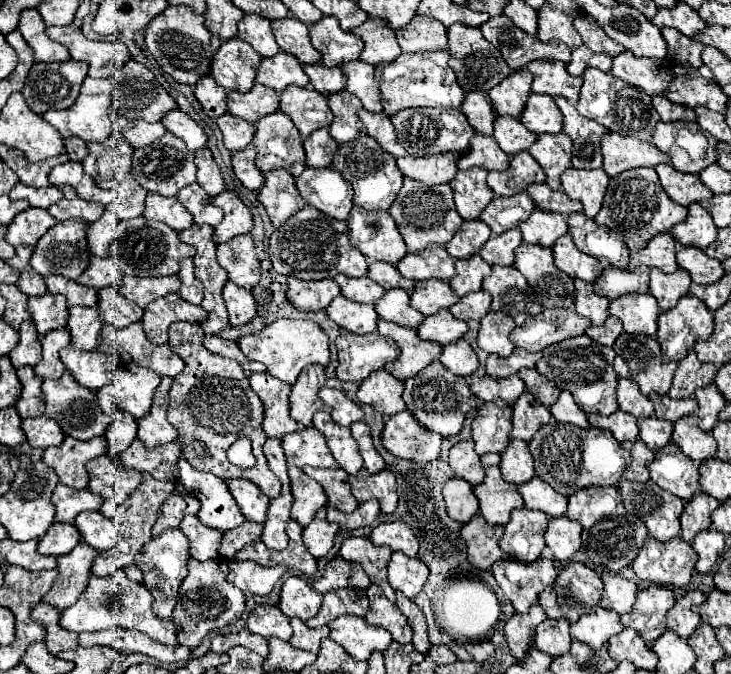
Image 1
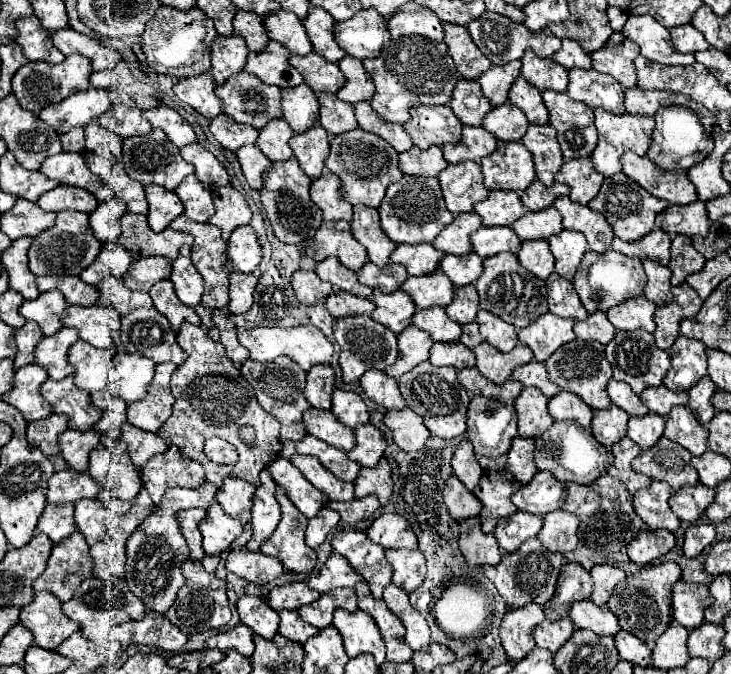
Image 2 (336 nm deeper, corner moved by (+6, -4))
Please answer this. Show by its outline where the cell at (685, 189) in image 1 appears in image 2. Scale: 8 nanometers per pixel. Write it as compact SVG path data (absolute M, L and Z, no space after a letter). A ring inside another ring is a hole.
M626 153L622 163L622 171L658 199L670 203L692 203L698 199L696 187L684 171L660 171L648 157L636 153Z

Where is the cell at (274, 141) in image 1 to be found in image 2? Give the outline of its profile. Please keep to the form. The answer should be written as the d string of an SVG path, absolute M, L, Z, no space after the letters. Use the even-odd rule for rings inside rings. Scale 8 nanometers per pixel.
M272 119L258 135L256 145L270 161L288 161L292 157L292 149L288 145L294 135L292 127L284 119Z

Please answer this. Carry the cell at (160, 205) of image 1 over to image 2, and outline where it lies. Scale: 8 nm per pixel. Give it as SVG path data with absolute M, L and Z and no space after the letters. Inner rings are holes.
M146 185L146 199L150 205L148 211L148 225L154 229L154 233L164 231L172 219L184 213L182 201L176 197L176 193L160 187L160 185Z

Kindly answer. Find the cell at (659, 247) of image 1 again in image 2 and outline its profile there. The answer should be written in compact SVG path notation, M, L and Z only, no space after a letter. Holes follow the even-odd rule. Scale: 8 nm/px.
M660 229L650 231L646 237L642 237L640 241L634 241L634 243L614 239L612 249L620 251L628 257L642 259L642 261L652 259L652 261L658 261L660 265L668 265L668 261L670 261L670 237L668 237L668 233L664 233Z

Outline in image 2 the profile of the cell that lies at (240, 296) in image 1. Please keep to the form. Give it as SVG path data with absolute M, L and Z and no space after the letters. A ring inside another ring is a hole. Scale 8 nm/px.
M240 271L230 273L230 303L228 309L232 315L242 315L252 307L252 293L258 279L254 275L244 275Z

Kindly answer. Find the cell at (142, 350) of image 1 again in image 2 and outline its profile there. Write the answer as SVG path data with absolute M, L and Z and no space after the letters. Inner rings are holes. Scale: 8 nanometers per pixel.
M154 307L134 309L122 317L122 343L128 353L140 353L154 363L174 363L180 365L186 359L186 353L176 343L176 333L170 329L170 323Z

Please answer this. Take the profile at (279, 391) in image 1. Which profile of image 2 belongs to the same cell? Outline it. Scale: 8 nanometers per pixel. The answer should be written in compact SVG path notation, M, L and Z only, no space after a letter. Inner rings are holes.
M278 357L272 363L258 363L252 359L246 359L240 367L240 373L244 379L254 387L256 399L260 407L276 417L280 423L280 441L300 441L306 435L306 427L302 423L302 413L310 407L310 403L304 397L304 385L306 385L306 371L302 371L292 359Z

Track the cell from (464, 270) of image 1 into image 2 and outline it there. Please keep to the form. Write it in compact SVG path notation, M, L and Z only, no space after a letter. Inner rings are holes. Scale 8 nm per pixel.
M476 253L470 255L446 255L440 263L440 269L448 275L448 279L456 287L464 287L476 283L482 273L482 259Z

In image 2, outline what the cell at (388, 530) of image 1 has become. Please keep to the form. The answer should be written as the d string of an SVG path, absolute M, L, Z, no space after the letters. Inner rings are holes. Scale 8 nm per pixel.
M396 513L380 515L370 529L366 531L372 543L382 545L384 549L416 549L418 541L408 521Z

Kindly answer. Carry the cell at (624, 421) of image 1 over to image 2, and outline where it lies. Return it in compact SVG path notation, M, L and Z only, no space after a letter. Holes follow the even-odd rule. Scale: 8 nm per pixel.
M612 405L606 411L594 411L594 419L592 419L592 435L604 445L604 447L612 447L616 441L620 441L622 437L626 437L626 423L628 423L630 415Z

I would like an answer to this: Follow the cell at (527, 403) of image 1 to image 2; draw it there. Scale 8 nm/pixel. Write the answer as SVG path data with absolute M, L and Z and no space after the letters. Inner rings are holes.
M526 387L520 393L520 397L514 401L520 437L540 437L554 423L546 409L546 403L548 399L536 387Z

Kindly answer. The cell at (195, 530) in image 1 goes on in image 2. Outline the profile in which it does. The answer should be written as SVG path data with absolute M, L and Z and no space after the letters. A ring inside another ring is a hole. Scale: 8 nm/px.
M184 509L184 511L178 511L176 517L180 523L182 535L190 547L190 559L202 561L206 553L202 549L202 535L198 531L198 523L206 517L206 509Z

